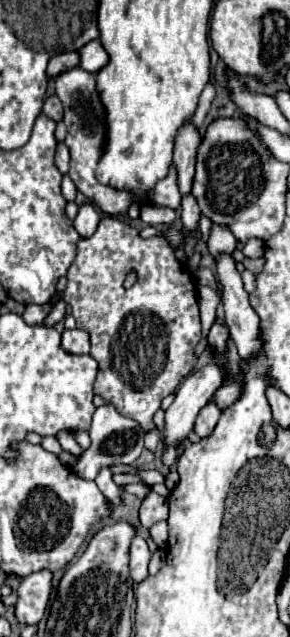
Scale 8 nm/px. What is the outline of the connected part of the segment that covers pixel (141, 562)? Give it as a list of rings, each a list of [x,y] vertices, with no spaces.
[[[135,536],[131,542],[131,578],[141,582],[147,578],[147,564],[151,560],[151,552],[147,542],[141,536]]]

